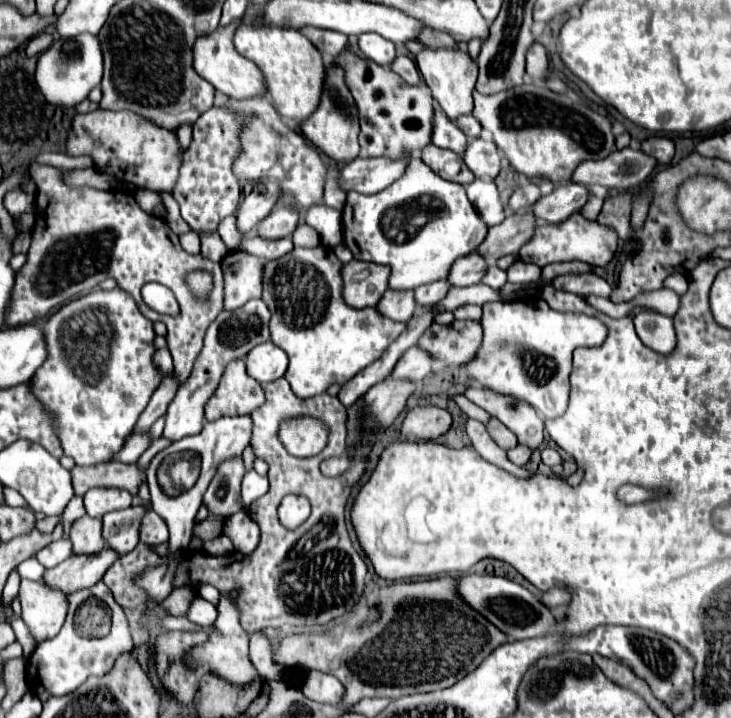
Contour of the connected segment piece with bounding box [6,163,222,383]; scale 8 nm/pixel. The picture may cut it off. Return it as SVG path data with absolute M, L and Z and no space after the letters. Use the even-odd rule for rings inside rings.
M30 165L30 177L36 181L38 187L38 195L36 195L36 203L44 203L44 207L36 205L38 211L38 219L36 219L36 227L32 231L32 243L30 243L30 251L26 255L26 263L22 265L22 269L16 273L16 281L14 281L14 293L10 297L10 305L6 307L6 325L26 325L38 319L44 319L50 315L50 311L62 307L64 303L76 299L76 297L84 297L88 295L94 287L98 287L104 279L114 277L120 283L120 289L128 291L138 309L142 311L142 315L146 315L150 321L164 321L168 327L168 349L173 359L174 371L182 381L186 381L186 377L192 371L192 365L202 349L202 341L204 341L204 333L208 329L208 325L218 317L218 313L222 311L222 269L220 263L208 261L202 255L190 255L180 247L178 235L174 235L170 231L170 227L166 225L166 221L162 217L156 215L148 215L144 213L138 203L134 201L132 195L124 193L124 191L98 191L98 189L90 189L90 187L68 187L62 179L62 171L56 167L40 167L40 165ZM192 271L208 271L214 279L214 287L210 291L210 295L200 301L192 295L192 291L186 285L186 275ZM144 283L162 283L166 285L178 305L180 305L180 315L172 317L172 315L160 315L154 309L150 309L140 295L140 289Z

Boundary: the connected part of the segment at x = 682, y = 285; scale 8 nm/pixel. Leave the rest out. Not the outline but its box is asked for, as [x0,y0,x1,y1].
[664,273,686,295]

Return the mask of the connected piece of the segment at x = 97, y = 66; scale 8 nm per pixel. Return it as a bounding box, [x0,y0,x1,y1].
[34,33,102,107]

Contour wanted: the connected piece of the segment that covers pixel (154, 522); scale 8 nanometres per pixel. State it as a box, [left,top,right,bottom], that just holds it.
[140,509,168,545]

